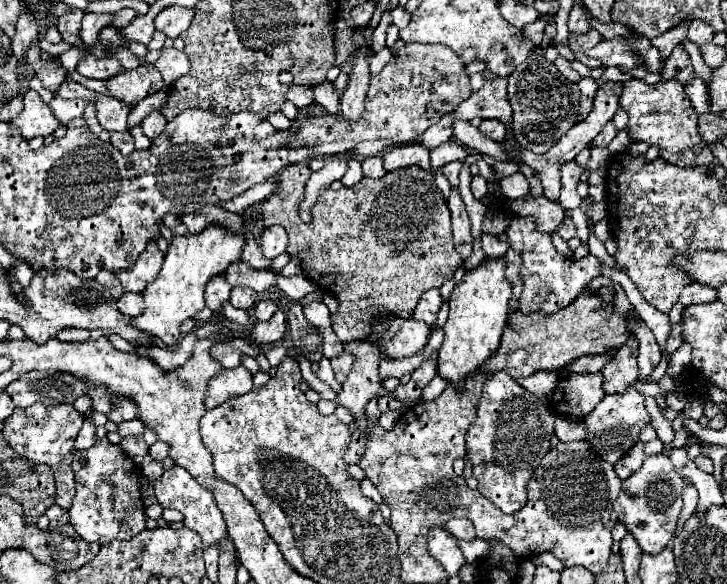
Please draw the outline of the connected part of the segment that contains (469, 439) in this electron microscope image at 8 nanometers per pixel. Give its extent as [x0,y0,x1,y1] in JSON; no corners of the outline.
[466,372,554,514]

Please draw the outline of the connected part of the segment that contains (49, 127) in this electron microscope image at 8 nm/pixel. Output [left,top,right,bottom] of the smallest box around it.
[12,90,58,140]

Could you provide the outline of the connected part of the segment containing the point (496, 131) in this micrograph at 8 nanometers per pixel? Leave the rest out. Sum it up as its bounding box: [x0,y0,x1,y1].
[480,120,506,142]

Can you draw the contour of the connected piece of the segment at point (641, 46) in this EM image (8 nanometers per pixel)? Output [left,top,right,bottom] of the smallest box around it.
[590,36,660,72]

